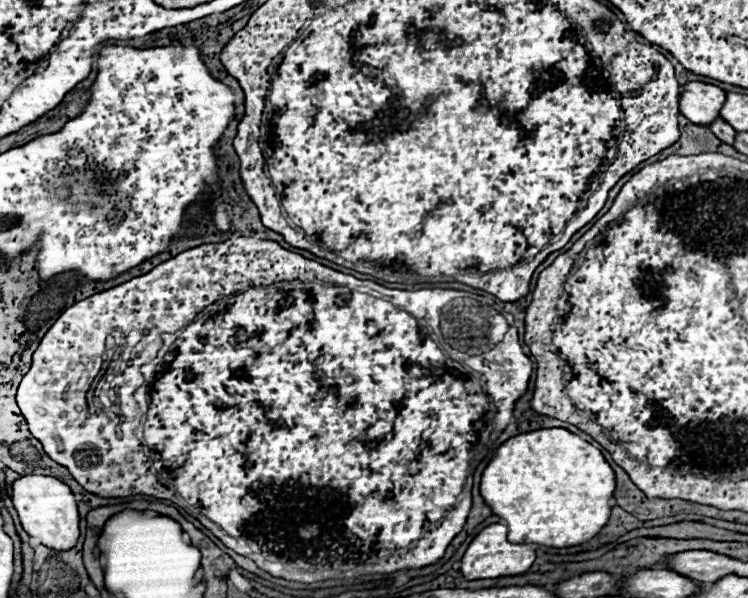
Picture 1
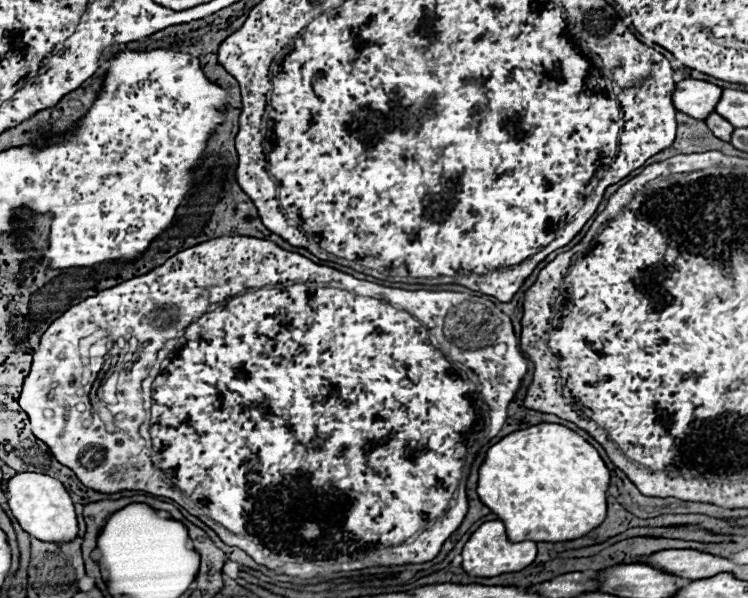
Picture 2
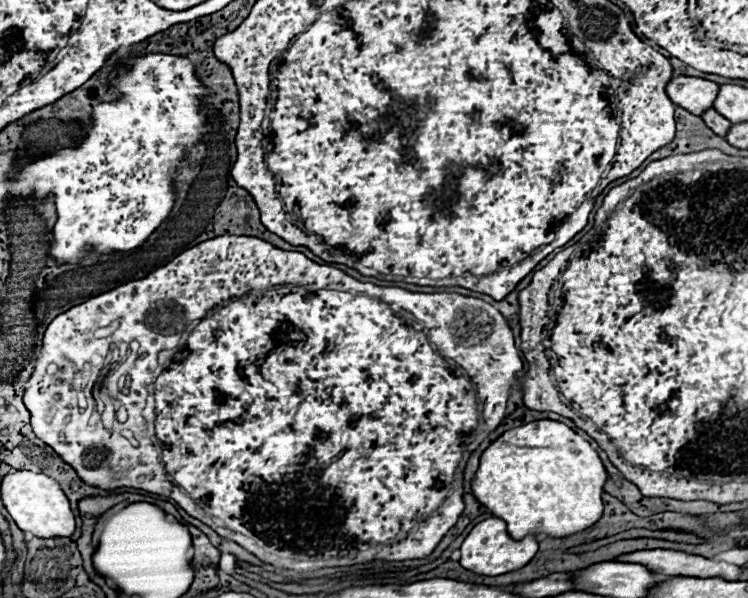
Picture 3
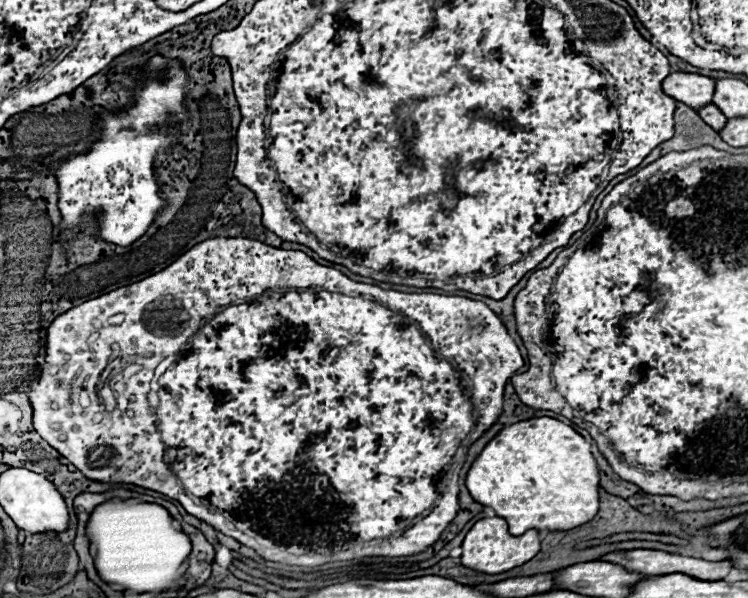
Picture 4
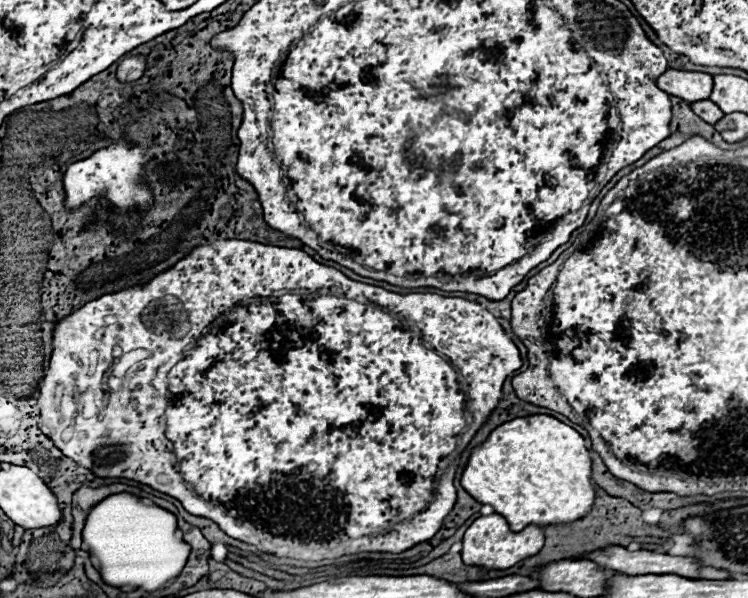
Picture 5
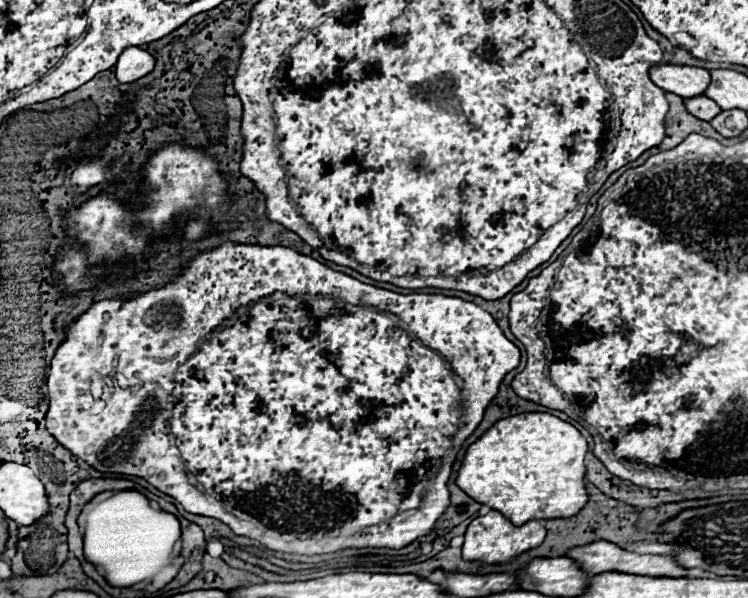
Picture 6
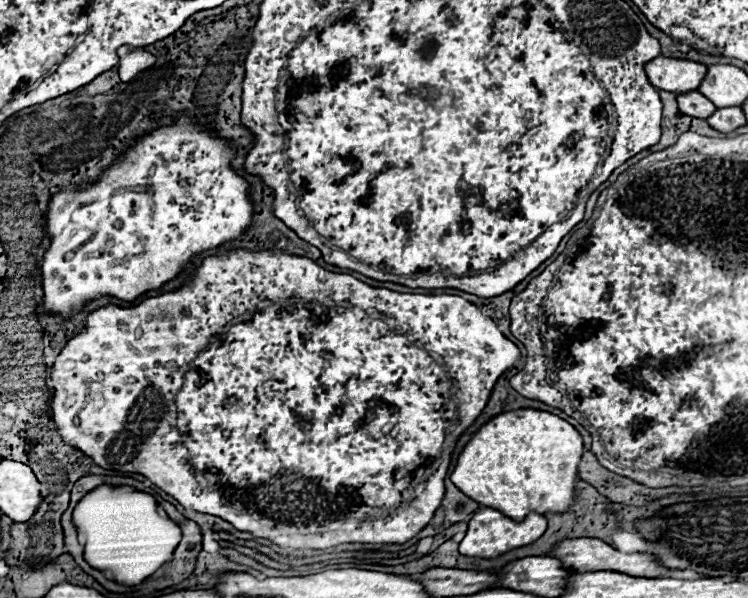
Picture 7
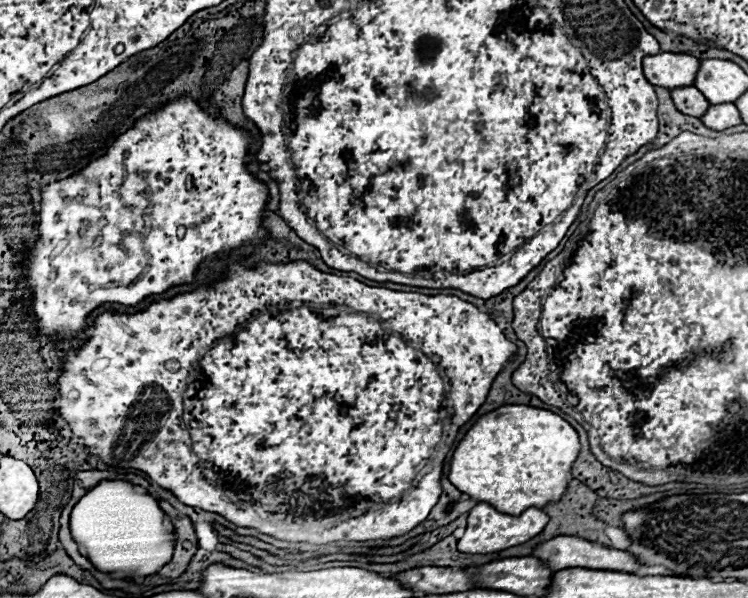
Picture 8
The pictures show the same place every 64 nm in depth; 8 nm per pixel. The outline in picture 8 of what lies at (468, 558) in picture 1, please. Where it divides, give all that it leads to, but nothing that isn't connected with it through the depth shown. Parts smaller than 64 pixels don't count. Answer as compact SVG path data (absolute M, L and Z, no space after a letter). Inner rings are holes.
M478 502L470 512L468 512L468 526L466 526L466 534L458 540L458 550L466 552L466 554L490 554L490 552L500 552L504 548L528 542L530 538L534 538L536 534L540 534L544 530L544 526L548 524L548 514L542 508L526 508L520 516L510 516L510 514L502 514L496 512L492 506Z

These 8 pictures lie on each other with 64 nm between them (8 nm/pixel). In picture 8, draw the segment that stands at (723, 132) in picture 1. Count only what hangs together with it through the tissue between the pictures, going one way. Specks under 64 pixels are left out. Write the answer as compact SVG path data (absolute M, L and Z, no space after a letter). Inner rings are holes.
M684 86L684 88L672 88L672 100L680 112L688 116L700 118L704 114L704 108L708 108L708 100L694 88L694 86Z

